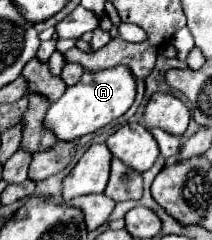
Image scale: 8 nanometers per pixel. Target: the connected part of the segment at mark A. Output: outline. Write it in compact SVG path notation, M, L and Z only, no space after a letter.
M126 66L108 68L102 72L84 72L80 82L68 86L62 98L58 98L48 114L44 124L56 134L58 140L76 140L84 134L96 132L114 118L120 118L136 98L136 78Z

